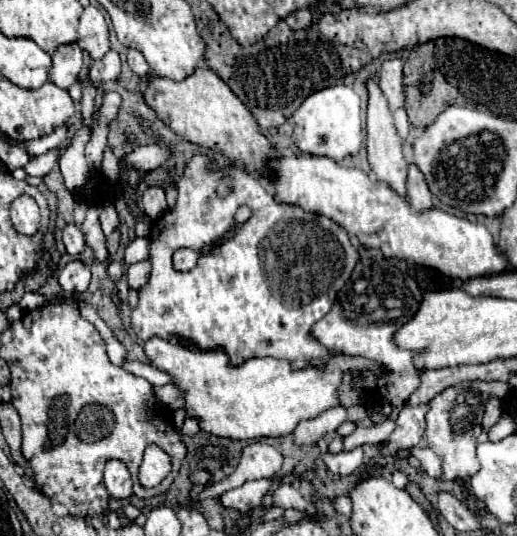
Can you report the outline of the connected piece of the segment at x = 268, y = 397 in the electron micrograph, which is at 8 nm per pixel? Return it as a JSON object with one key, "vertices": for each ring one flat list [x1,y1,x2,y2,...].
{"vertices":[[153,337,145,343,145,355,149,357,149,363,171,375,173,385,181,387,183,399,185,399,185,413,191,419,199,421,201,431,209,433,209,435,217,435,217,437,229,437,229,439,259,439,259,437,285,437,289,435,299,421,303,419,313,419,317,417,321,411,339,405,337,401,337,387,341,383,343,373,353,371,365,371,365,369,373,369,379,371,379,363,363,359,363,357,343,357,343,355,333,355,331,361,327,363,325,371,307,367,303,371,295,371,291,369,291,365,287,361,281,359,273,359,273,357,255,357,245,361,239,367,231,367,229,365,229,357,221,351,189,351,185,347,177,347,161,337]]}

